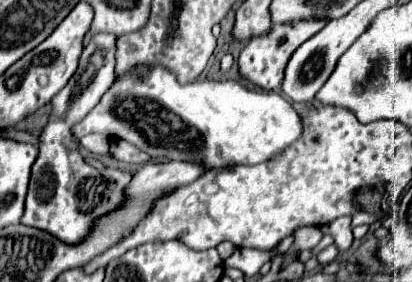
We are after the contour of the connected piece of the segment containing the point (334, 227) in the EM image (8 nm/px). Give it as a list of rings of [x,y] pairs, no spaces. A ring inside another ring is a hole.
[[[342,216],[321,227],[324,235],[334,235],[334,243],[338,245],[340,253],[346,251],[352,245],[352,241],[354,241],[352,229],[350,229],[351,220],[351,216]]]

